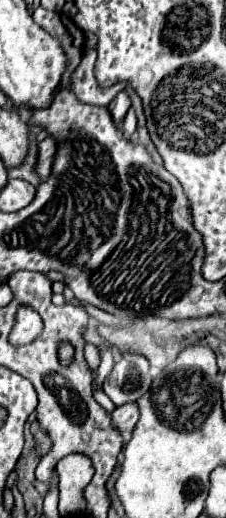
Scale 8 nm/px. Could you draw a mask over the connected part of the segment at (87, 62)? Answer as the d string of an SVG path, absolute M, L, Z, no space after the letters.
M85 49L83 51L83 59L77 65L77 69L71 73L71 91L75 93L75 97L83 103L89 105L103 105L107 107L111 103L111 99L125 89L125 83L117 83L111 85L107 89L99 87L95 75L93 75L93 65L95 65L97 53L95 49Z

